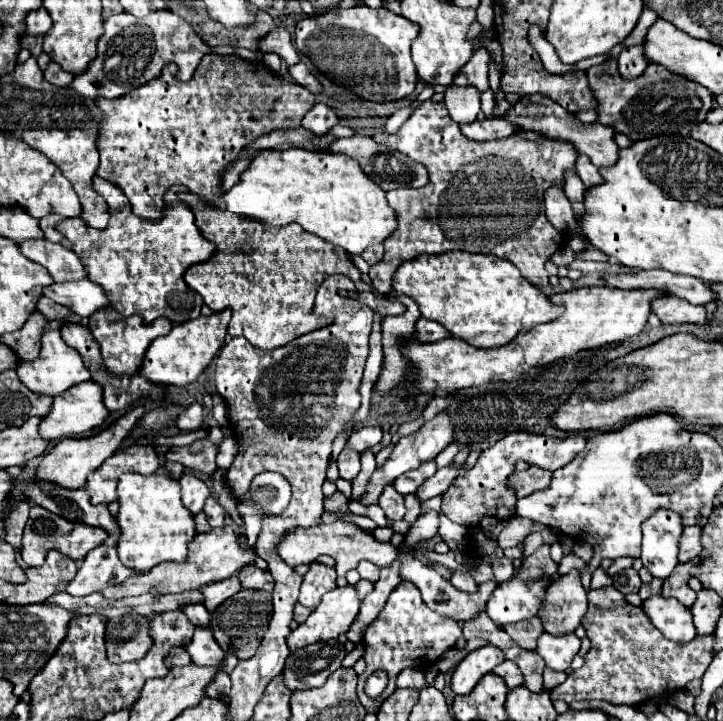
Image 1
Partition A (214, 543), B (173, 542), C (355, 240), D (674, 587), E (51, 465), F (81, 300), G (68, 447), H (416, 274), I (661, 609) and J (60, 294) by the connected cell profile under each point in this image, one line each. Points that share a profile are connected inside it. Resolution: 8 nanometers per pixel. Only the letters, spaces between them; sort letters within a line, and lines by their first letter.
A
B
C
D
E G
F J
H
I

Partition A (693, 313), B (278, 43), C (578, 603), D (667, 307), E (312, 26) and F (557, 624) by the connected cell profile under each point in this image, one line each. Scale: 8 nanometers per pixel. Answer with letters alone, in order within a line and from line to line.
A D
B
C F
E

